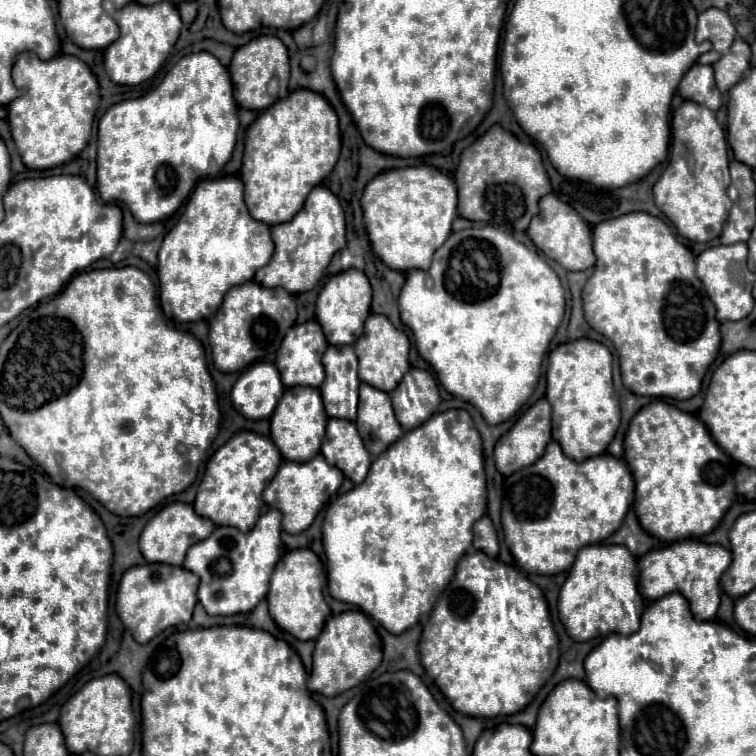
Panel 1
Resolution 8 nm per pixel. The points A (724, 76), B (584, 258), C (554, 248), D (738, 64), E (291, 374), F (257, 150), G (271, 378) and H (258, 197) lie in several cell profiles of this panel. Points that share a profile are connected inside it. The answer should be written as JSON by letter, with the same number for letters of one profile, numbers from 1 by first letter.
{"A":1,"B":2,"C":2,"D":1,"E":3,"F":4,"G":5,"H":4}

